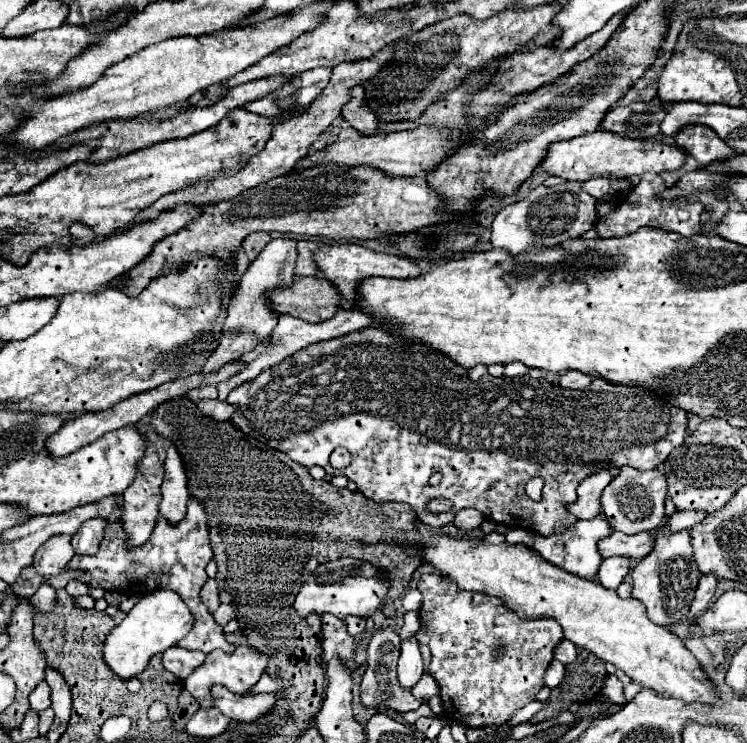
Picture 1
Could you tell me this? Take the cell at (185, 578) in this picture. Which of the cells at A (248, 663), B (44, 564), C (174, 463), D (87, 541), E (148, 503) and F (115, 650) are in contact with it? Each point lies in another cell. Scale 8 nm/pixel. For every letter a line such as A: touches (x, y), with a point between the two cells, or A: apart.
A: touches (222, 650)
B: touches (68, 561)
C: touches (179, 520)
D: touches (98, 547)
E: touches (142, 543)
F: touches (184, 602)

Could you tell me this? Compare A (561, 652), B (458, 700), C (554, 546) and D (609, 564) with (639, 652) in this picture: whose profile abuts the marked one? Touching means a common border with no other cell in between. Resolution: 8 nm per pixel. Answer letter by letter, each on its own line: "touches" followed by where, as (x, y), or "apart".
A: touches (571, 642)
B: touches (504, 604)
C: touches (550, 562)
D: touches (605, 586)

